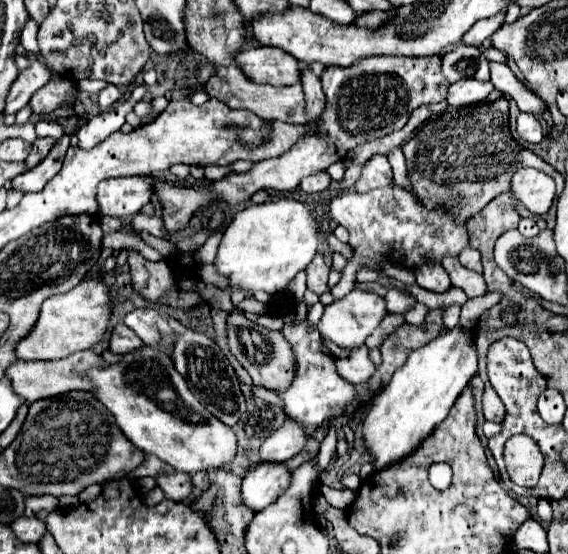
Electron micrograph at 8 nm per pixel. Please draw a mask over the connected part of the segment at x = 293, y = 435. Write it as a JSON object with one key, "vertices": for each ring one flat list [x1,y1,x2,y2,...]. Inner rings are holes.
{"vertices":[[286,420,282,428,278,428,272,436,268,436,260,446,262,462,284,462,296,456,306,444,308,434,304,434,302,426,294,420]]}

